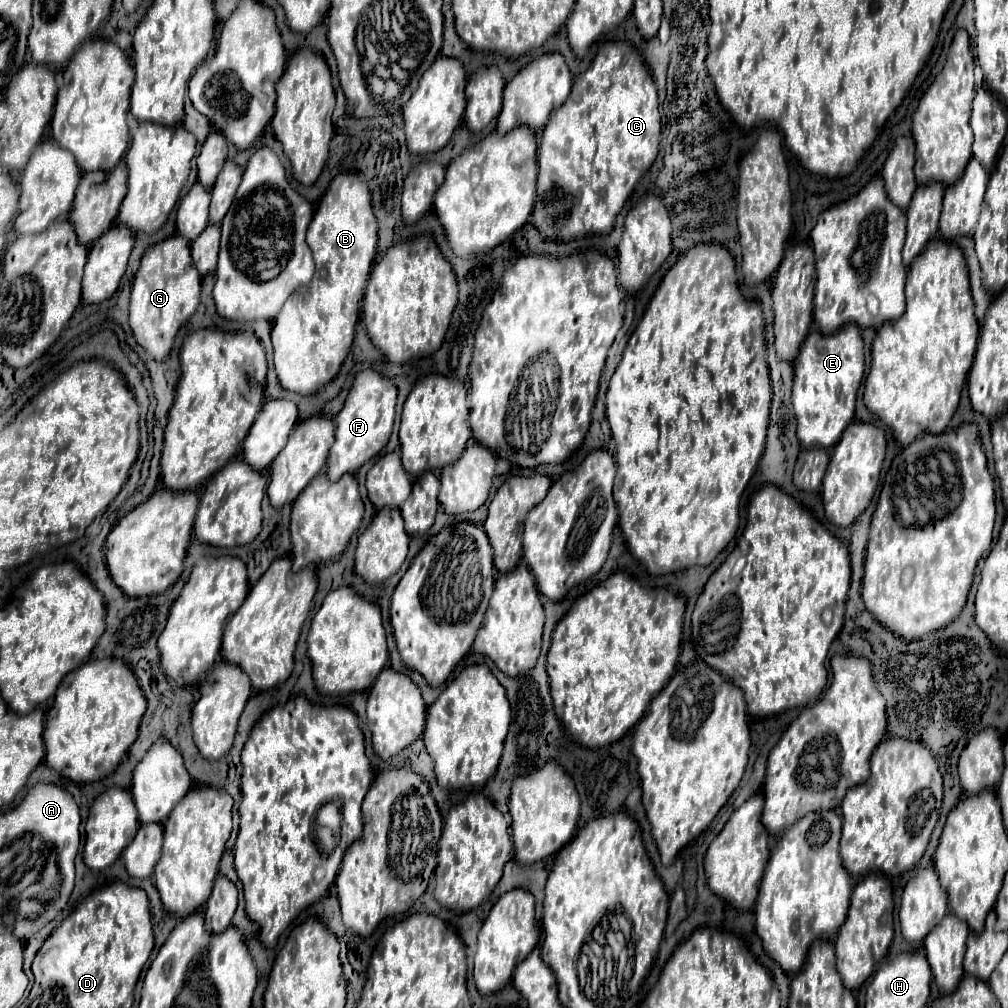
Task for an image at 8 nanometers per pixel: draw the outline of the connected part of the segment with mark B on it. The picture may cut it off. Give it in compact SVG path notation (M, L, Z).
M339 172L325 196L319 202L319 208L309 224L307 230L307 244L313 252L315 258L315 276L305 288L305 298L289 298L275 318L273 330L271 330L271 340L273 340L273 350L275 350L275 370L281 386L299 392L303 396L319 392L327 382L331 382L343 360L349 354L353 336L355 336L355 324L359 320L359 302L363 300L367 278L377 254L377 218L373 214L371 206L371 192L361 182L359 174L351 172Z

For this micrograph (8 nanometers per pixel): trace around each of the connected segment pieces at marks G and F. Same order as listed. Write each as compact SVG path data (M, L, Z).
M179 234L165 238L163 242L153 244L141 258L141 266L133 278L133 286L131 286L131 308L129 308L129 324L131 330L135 334L135 340L155 358L155 360L163 360L173 346L173 338L177 334L177 330L183 326L183 322L187 322L191 318L191 314L197 310L199 306L199 290L201 290L201 274L197 272L197 268L193 266L193 258L191 258L191 250L189 250L191 242L185 242L185 238L181 238Z
M363 370L355 376L347 400L341 412L335 416L335 442L327 458L329 480L339 480L345 472L353 474L355 470L359 470L359 466L363 466L385 448L395 422L395 404L397 386L393 384L393 380L383 378L375 370Z

